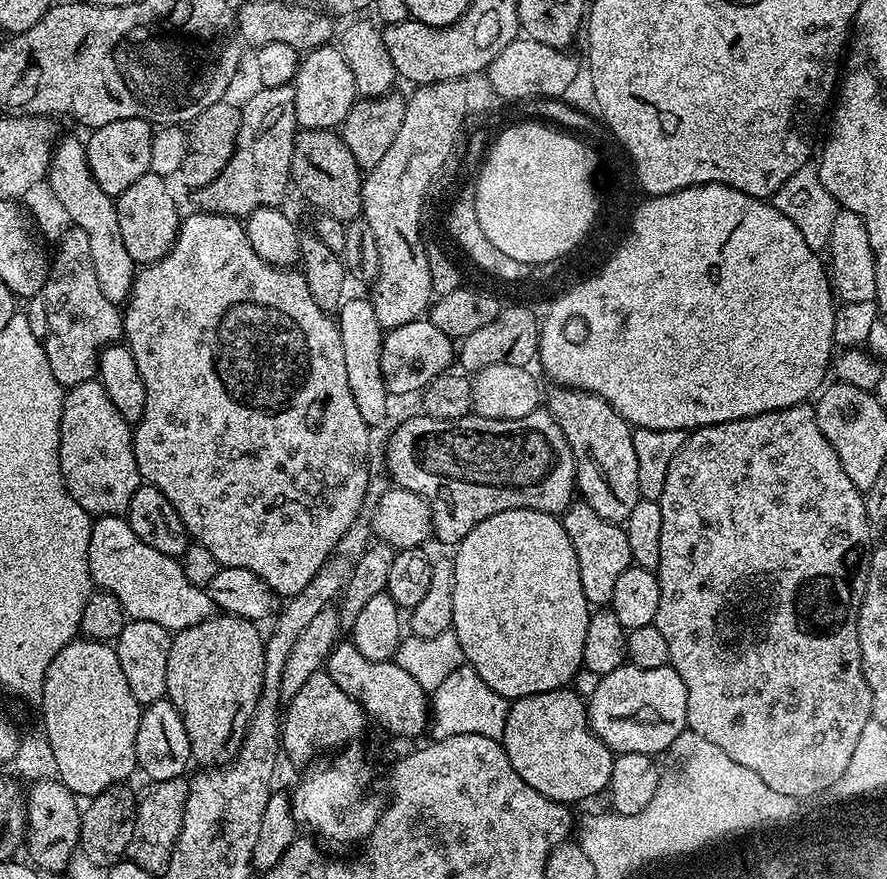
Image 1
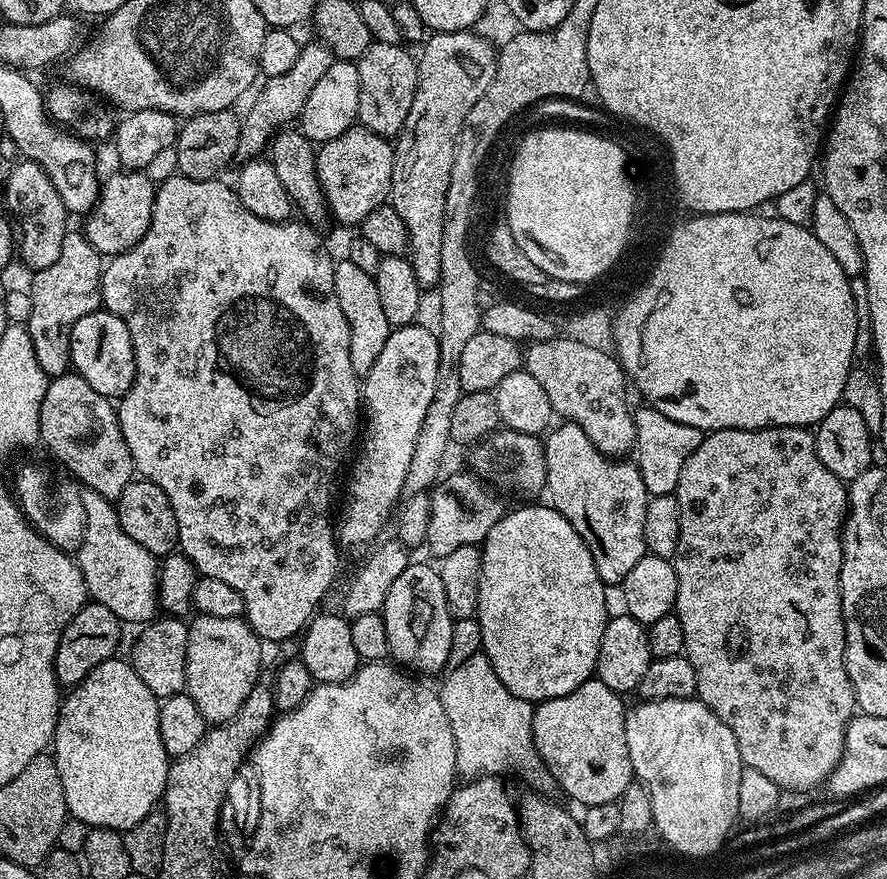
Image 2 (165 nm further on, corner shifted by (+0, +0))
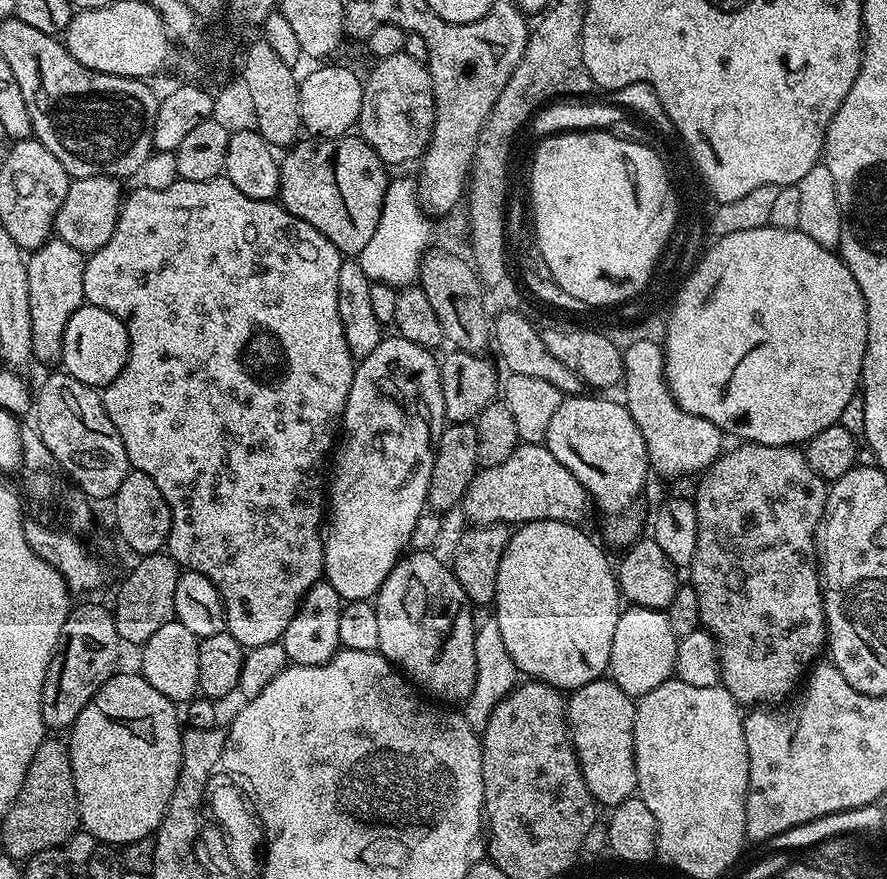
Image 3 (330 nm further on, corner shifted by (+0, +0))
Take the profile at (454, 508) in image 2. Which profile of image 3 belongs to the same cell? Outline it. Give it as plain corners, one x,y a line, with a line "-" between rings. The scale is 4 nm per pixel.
517,444
514,454
506,458
506,462
498,462
498,466
481,467
465,491
462,505
467,523
472,526
482,524
506,524
519,526
535,520
553,520
567,524
583,525
588,511
593,511
592,498
550,454
544,444

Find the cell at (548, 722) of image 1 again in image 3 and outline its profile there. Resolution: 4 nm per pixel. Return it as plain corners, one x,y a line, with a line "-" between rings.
601,678
575,689
567,697
566,715
572,733
572,745
580,763
580,773
597,805
615,806
626,802
636,791
636,759
634,758
634,714
637,701
628,696
610,678

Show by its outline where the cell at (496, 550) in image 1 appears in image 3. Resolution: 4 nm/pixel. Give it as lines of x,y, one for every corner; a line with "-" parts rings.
553,520
521,524
509,535
502,562
498,562
494,618
517,673
525,672
525,677
561,690
581,688
607,673
610,642
614,642
614,629
622,611
622,593
613,561
608,561
607,554
584,530

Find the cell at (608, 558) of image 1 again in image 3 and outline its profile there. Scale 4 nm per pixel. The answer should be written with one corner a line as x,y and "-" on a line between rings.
568,394
563,397
550,418
550,430
546,430
546,447
592,498
592,503
597,509
604,511
604,536
619,550
627,550
641,539
640,512
636,509
636,499
644,488
644,483
650,477
648,451
646,438
642,438
642,430
638,430
638,422
630,418
630,410
624,407
619,399
607,400
604,394

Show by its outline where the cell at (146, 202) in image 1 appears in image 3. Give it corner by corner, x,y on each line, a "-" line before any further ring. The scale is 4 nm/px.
82,176
73,179
56,214
55,239
66,242
66,246
74,246
74,250
85,254
91,254
106,246
120,213
120,184
121,181
114,176

